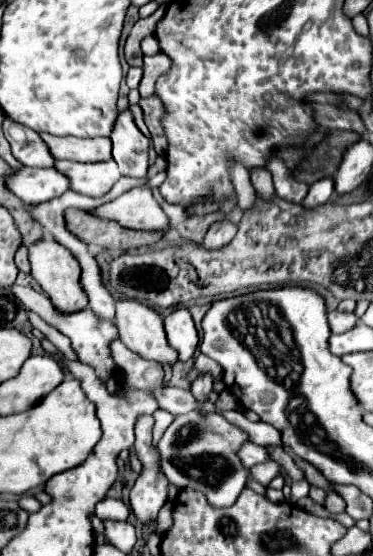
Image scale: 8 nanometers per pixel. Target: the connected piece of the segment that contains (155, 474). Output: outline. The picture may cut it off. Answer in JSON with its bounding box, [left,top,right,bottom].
[131,416,167,522]

